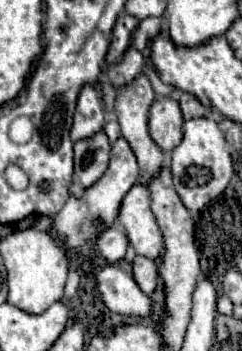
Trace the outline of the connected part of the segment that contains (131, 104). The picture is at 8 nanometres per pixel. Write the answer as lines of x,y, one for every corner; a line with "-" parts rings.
144,73
138,75
130,85
126,85
120,91
120,95
116,97
116,115
118,115
118,123
122,127
122,137
130,143
130,147
138,159
140,171
146,179
154,179
162,171
164,159
166,159
162,149
148,135
148,113
150,113
152,103
154,103
154,91
152,91
152,85

